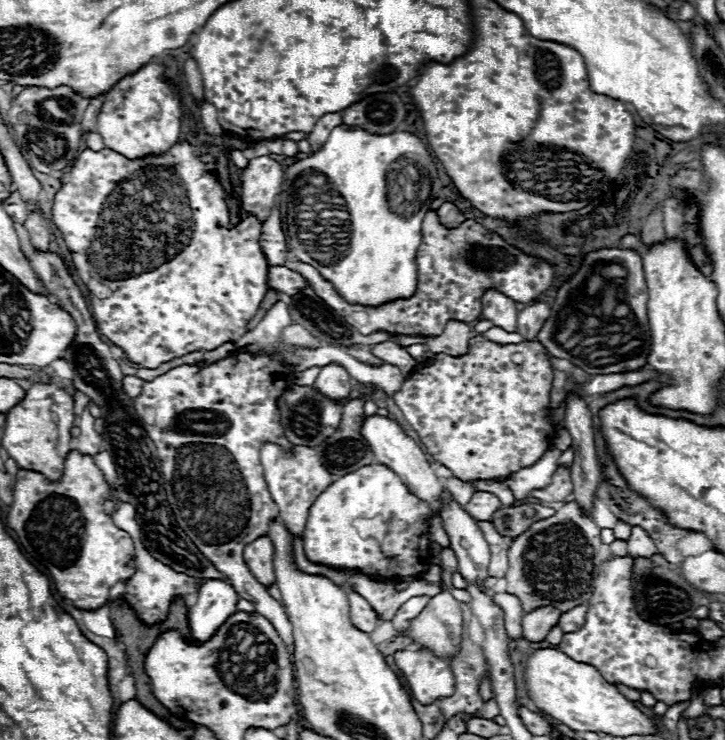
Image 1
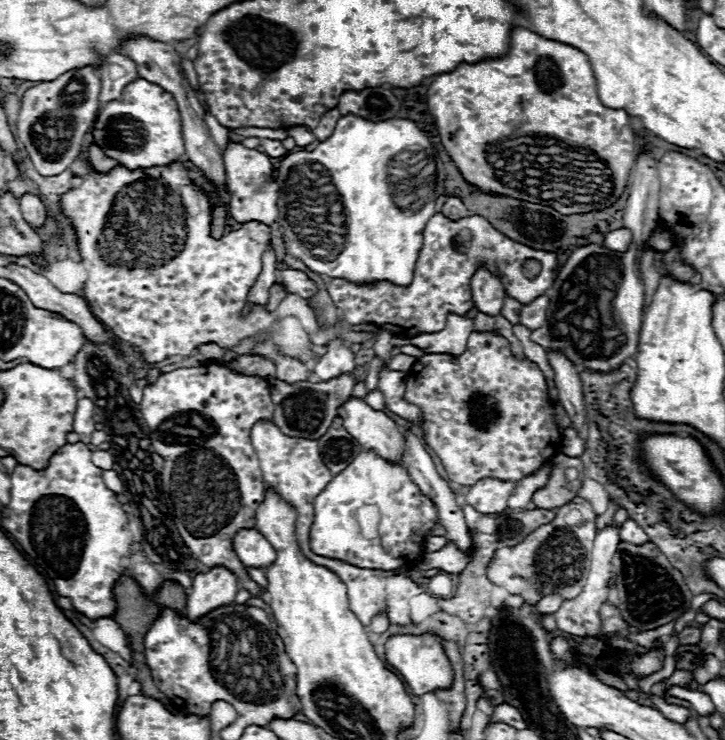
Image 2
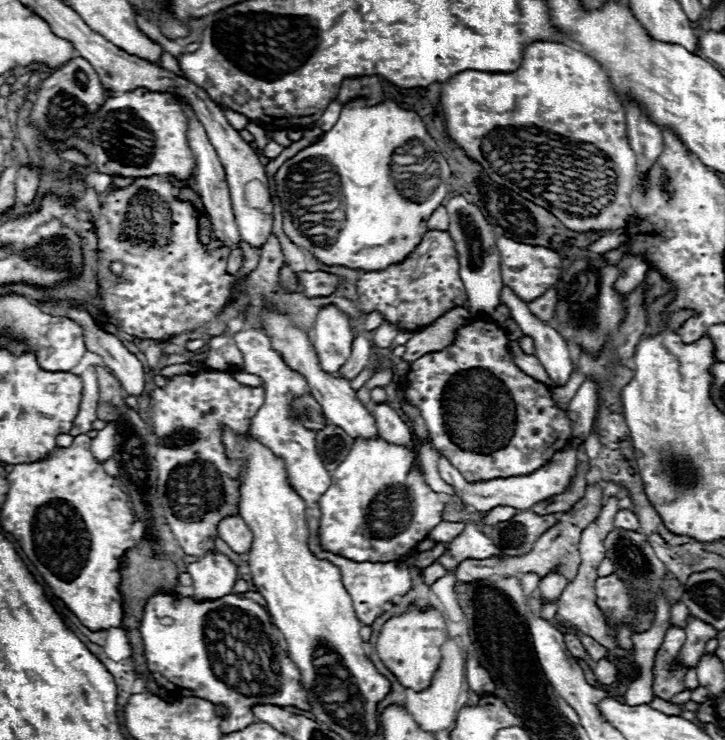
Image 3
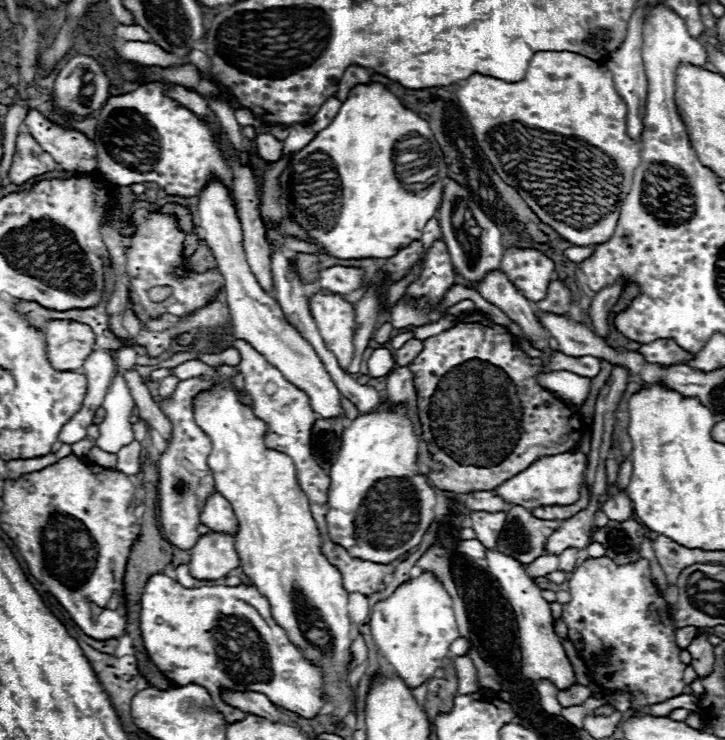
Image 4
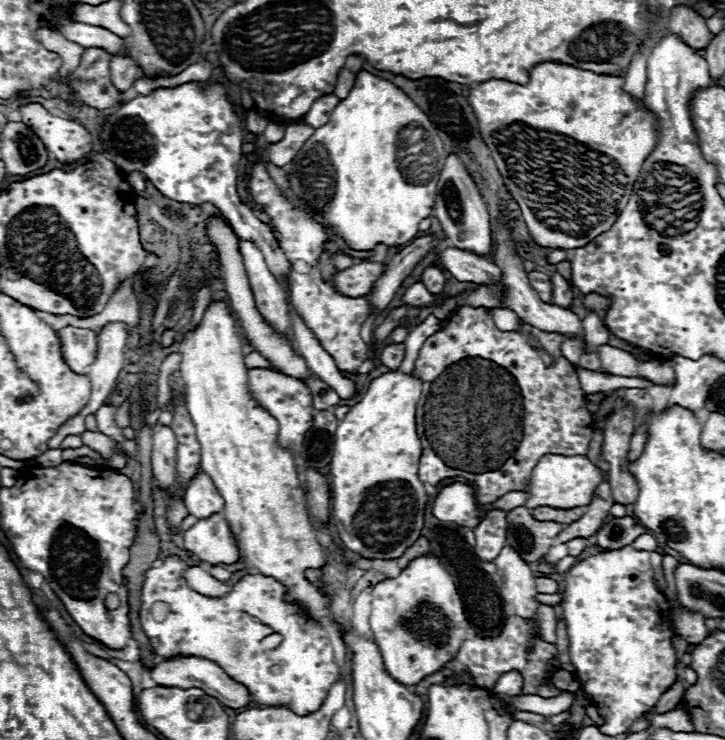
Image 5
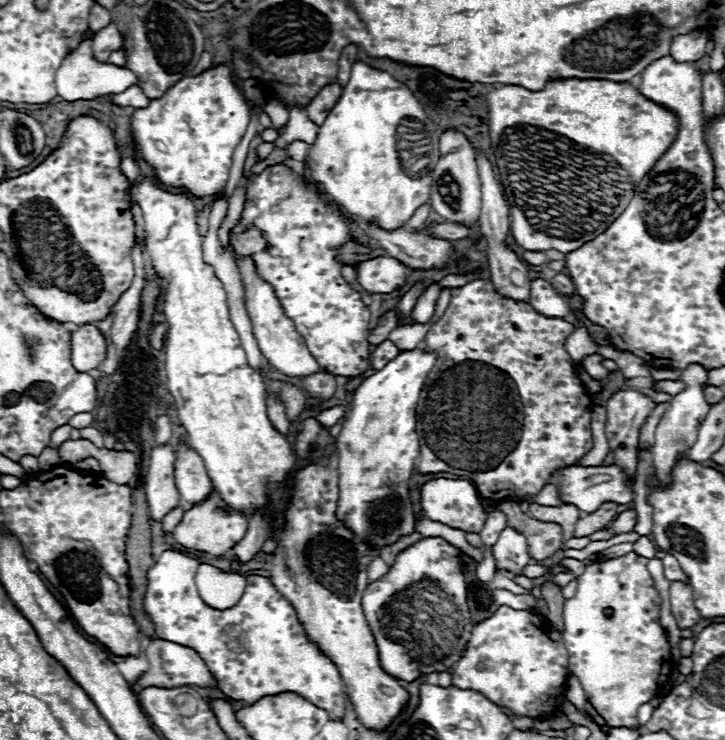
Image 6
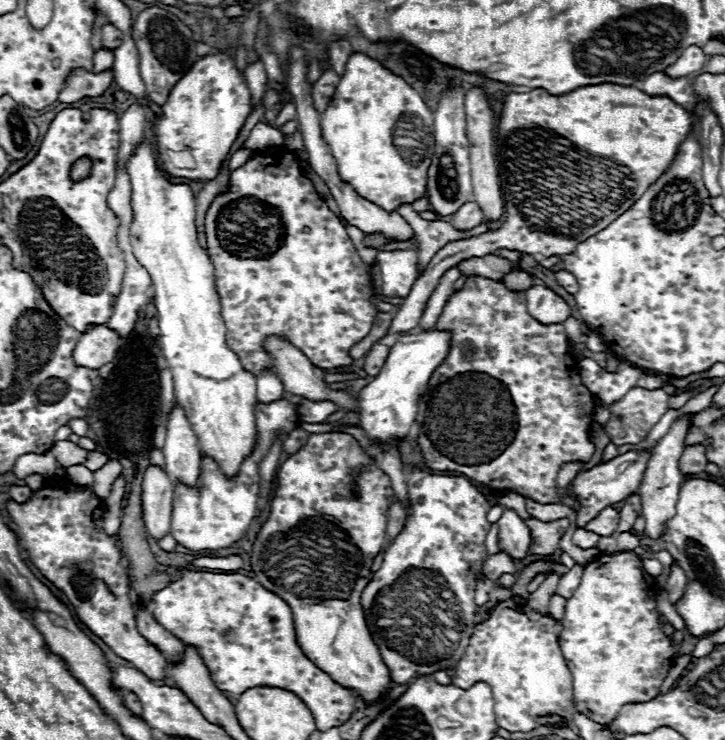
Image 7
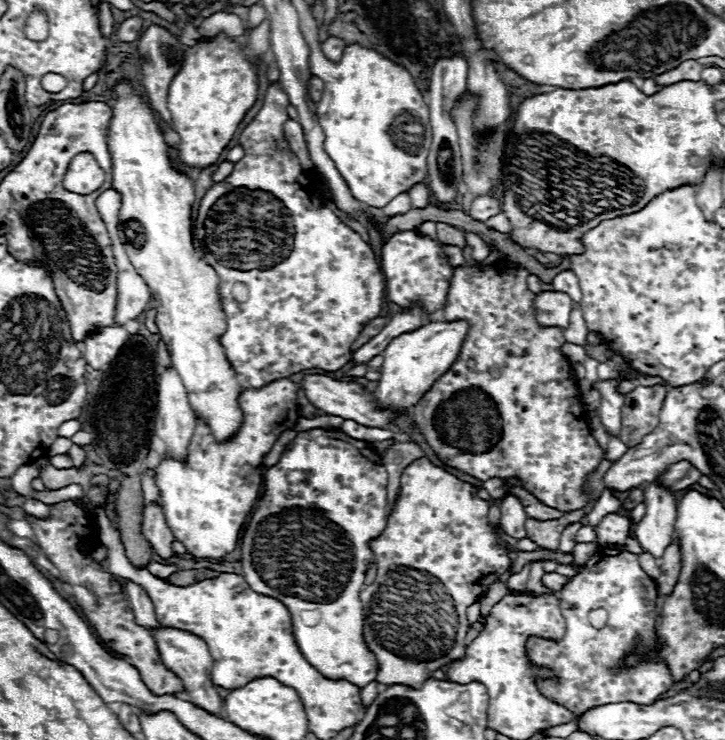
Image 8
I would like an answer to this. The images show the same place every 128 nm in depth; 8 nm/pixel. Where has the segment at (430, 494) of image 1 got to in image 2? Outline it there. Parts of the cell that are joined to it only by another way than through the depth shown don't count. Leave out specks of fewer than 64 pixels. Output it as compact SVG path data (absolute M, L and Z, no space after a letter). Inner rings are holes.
M348 398L340 408L338 416L346 432L366 450L376 450L388 460L402 462L400 454L404 438L398 426L384 414L372 410L362 398Z

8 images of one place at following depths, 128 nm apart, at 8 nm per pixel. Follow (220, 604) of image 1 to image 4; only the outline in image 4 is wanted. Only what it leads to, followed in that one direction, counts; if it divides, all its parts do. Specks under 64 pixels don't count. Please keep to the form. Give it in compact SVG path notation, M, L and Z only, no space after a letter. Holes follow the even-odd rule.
M220 532L202 534L192 546L192 560L188 566L192 576L200 580L220 580L228 576L230 570L240 566L232 536Z

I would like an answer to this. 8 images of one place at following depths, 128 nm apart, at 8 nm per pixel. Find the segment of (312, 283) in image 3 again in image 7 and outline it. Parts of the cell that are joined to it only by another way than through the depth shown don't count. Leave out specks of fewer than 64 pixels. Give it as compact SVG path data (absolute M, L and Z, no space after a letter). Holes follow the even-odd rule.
M418 250L378 252L376 260L382 274L382 294L406 298L418 278Z

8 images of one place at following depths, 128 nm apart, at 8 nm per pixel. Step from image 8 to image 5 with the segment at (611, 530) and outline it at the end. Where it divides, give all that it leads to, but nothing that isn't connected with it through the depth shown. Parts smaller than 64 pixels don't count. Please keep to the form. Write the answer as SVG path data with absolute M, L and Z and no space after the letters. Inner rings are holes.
M604 480L604 482L598 486L596 498L594 498L594 502L586 508L584 516L582 516L580 520L568 524L568 526L558 534L558 540L564 544L564 542L572 540L572 538L590 538L590 536L594 536L594 534L602 528L602 524L610 518L608 512L610 512L612 506L614 506L614 500L612 500L612 494L610 494L610 486L608 486L608 482Z

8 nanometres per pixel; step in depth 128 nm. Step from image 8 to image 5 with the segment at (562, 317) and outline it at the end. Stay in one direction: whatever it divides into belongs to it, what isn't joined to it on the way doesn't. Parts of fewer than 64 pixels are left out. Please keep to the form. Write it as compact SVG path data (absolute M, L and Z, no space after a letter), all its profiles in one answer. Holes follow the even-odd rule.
M528 272L528 280L532 288L538 292L538 298L546 304L552 304L552 282L548 274L542 272Z

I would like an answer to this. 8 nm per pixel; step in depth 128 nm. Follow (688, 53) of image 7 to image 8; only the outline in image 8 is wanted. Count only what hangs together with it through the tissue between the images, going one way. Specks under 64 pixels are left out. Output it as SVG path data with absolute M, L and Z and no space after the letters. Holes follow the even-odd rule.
M690 60L690 62L682 62L682 66L674 68L674 70L668 70L666 74L660 74L656 80L658 86L670 86L674 82L682 82L682 80L692 80L692 82L698 82L700 80L700 74L702 74L704 66L700 66L696 60Z

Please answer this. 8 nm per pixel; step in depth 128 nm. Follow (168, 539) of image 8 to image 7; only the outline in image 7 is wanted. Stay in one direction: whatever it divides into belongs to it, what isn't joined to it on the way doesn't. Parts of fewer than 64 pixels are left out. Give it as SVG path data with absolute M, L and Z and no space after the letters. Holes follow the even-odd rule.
M150 466L144 472L142 488L144 488L142 492L144 526L146 526L146 532L158 542L170 532L174 484L166 478L164 470Z

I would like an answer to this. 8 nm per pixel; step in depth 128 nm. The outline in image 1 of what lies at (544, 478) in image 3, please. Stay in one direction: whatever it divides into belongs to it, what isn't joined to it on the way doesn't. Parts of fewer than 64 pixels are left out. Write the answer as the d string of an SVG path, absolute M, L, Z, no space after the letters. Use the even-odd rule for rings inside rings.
M476 492L466 504L466 512L476 520L488 520L496 510L502 508L502 502L492 492Z

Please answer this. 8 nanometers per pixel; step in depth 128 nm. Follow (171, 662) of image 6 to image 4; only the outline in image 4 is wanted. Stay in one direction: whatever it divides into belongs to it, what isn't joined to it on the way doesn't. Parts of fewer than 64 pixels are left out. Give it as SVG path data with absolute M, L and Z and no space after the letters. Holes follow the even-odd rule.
M222 688L220 696L224 702L228 702L230 706L248 712L248 714L258 714L264 718L270 718L272 722L280 720L280 712L278 706L274 706L264 694L260 692L238 692L238 690L228 690Z

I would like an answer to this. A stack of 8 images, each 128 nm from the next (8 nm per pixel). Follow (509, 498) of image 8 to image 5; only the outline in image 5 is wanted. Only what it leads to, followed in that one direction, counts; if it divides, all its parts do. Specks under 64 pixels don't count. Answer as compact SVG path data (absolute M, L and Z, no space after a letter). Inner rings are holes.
M504 546L502 552L496 556L494 564L498 568L498 578L502 582L500 584L502 598L514 606L514 612L518 616L534 618L540 602L534 600L534 596L538 594L534 584L536 576L530 570L528 562L522 560L514 548Z

